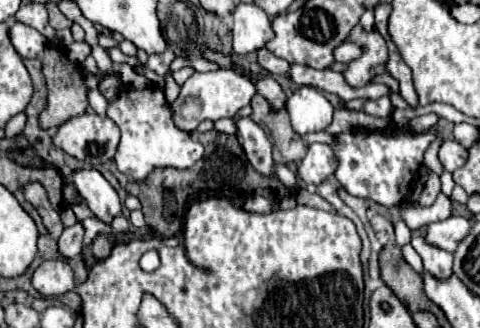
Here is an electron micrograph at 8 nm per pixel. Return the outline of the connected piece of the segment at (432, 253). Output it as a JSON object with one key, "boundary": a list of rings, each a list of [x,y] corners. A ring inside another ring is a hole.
{"boundary":[[[427,225],[419,227],[413,231],[411,235],[411,245],[413,249],[421,255],[423,259],[423,267],[433,273],[435,277],[449,277],[451,267],[453,267],[453,255],[447,253],[445,249],[437,247],[437,245],[431,245],[425,241],[425,233],[427,233]]]}

